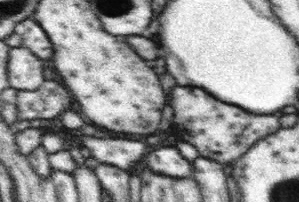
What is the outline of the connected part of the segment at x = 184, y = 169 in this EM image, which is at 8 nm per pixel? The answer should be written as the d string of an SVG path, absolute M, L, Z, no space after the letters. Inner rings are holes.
M172 146L154 148L145 156L146 164L152 171L174 178L186 178L192 174L192 163L186 160L176 148Z

